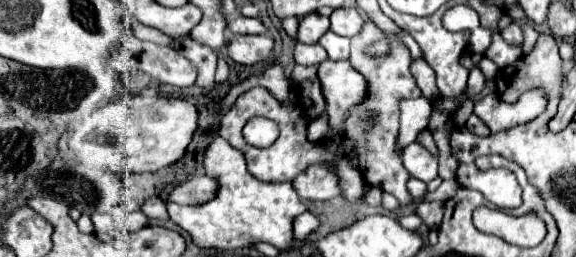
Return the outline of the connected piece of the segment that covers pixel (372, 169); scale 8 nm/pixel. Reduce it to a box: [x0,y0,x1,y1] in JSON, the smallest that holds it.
[341,22,421,204]

